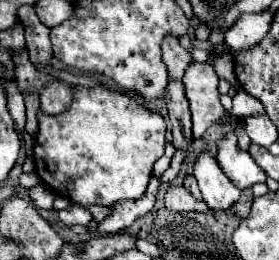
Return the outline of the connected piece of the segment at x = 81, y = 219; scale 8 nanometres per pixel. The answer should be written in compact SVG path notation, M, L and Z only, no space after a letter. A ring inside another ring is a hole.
M69 205L69 207L58 212L59 219L67 225L67 227L73 227L73 225L89 225L91 223L91 213L89 209L81 207L81 205Z

